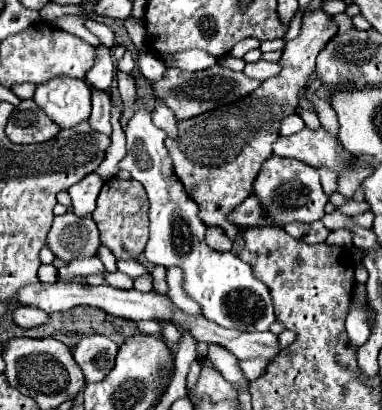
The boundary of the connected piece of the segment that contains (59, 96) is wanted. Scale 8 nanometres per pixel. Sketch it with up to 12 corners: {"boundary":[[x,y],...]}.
{"boundary":[[58,75],[32,99],[60,129],[90,115],[90,85]]}

